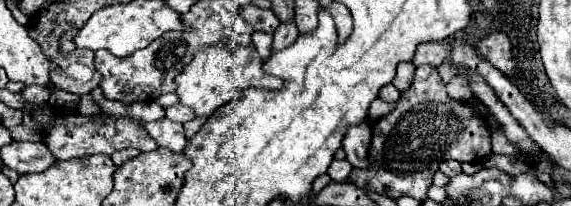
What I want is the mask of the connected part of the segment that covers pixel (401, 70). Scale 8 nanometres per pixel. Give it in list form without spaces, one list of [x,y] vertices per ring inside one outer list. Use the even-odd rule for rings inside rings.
[[[410,61],[400,63],[400,65],[398,65],[398,73],[396,73],[396,77],[394,77],[392,85],[394,85],[396,89],[400,89],[400,91],[406,91],[406,89],[412,85],[414,69],[416,69],[416,67],[414,67]]]

